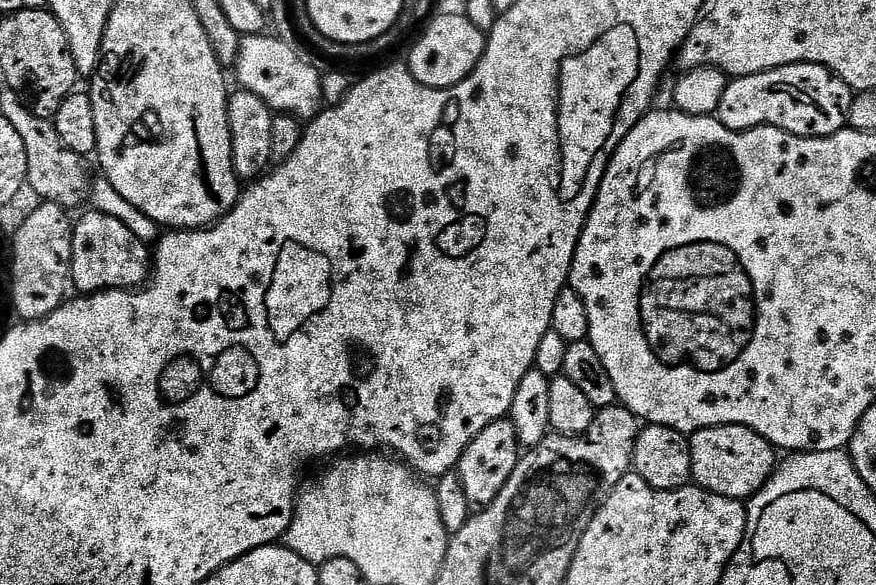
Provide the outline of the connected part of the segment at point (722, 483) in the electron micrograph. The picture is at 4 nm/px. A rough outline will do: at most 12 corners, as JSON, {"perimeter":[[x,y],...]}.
{"perimeter":[[734,424],[691,433],[692,480],[741,502],[772,479],[767,440]]}

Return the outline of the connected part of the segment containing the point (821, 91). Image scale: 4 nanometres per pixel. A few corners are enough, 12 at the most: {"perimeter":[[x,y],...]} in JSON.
{"perimeter":[[827,68],[735,77],[715,108],[731,132],[832,136],[846,100]]}

